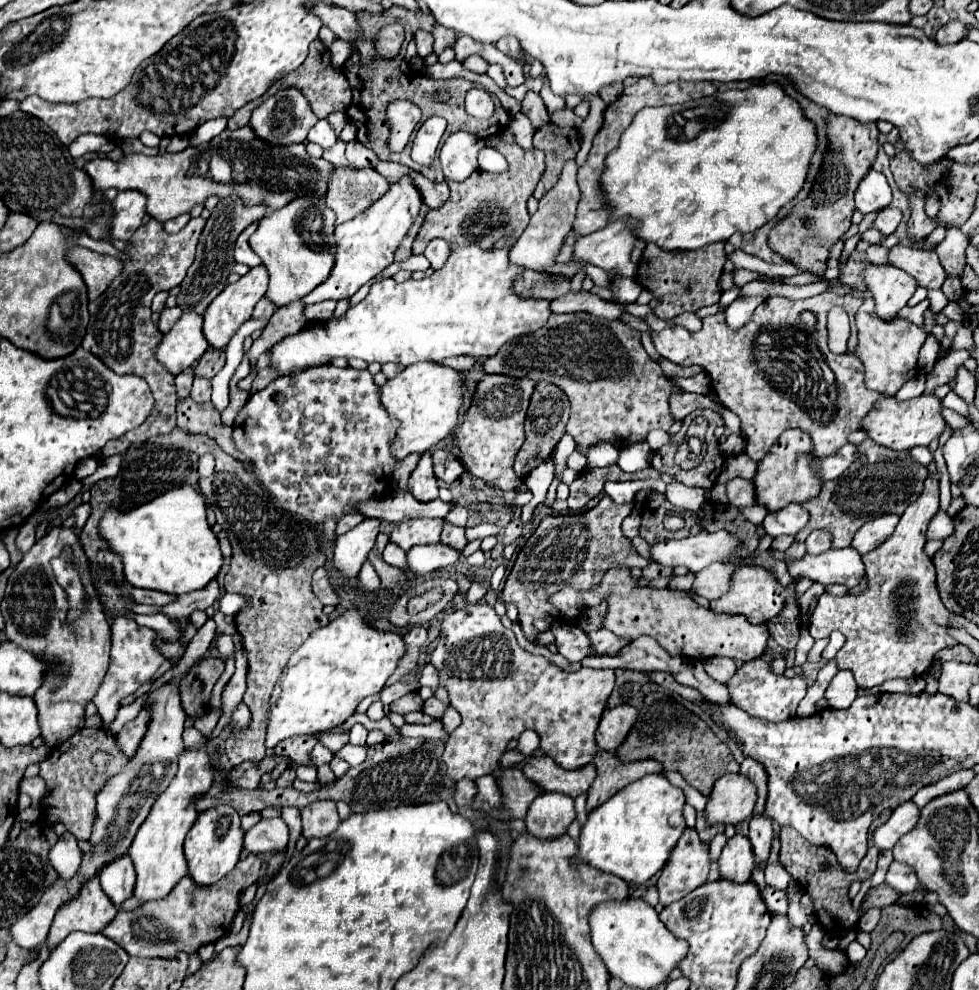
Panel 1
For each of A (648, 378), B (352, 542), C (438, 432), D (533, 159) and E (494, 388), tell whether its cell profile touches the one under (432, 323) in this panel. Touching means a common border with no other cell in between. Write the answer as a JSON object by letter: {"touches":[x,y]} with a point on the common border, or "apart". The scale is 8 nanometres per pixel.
{"A":{"touches":[517,337]},"B":"apart","C":{"touches":[422,361]},"D":{"touches":[465,244]},"E":"apart"}

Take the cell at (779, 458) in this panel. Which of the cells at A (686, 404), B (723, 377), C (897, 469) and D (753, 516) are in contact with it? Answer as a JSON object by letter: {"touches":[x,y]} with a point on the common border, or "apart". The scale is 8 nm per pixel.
{"A":"apart","B":{"touches":[782,433]},"C":{"touches":[813,497]},"D":{"touches":[762,507]}}

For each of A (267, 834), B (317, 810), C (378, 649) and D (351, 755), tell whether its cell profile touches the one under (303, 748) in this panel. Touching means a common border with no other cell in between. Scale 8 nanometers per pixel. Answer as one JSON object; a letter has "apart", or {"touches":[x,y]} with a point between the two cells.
{"A":"apart","B":"apart","C":{"touches":[293,737]},"D":"apart"}

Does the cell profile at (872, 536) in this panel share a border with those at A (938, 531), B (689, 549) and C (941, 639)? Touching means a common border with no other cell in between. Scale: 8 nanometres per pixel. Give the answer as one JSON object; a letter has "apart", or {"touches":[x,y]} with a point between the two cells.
{"A":"apart","B":"apart","C":{"touches":[884,540]}}

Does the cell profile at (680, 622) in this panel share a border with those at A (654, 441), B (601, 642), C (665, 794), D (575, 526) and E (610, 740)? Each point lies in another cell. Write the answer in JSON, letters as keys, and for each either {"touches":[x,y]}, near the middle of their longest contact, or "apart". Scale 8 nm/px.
{"A":"apart","B":{"touches":[615,633]},"C":"apart","D":{"touches":[582,590]},"E":"apart"}

